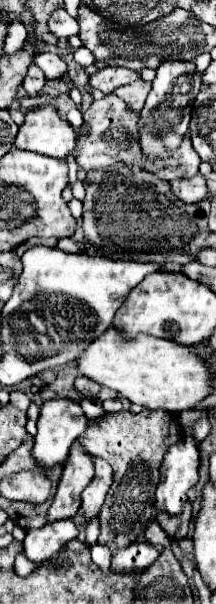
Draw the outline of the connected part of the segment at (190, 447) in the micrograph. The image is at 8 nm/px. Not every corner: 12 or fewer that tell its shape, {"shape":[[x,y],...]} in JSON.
{"shape":[[192,435],[168,449],[156,509],[178,515],[198,483]]}

